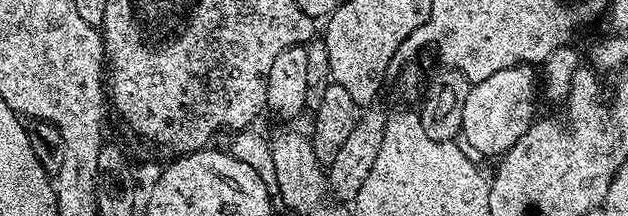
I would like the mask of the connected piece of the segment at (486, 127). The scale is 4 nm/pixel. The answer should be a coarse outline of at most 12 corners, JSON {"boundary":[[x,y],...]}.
{"boundary":[[525,64],[470,85],[461,134],[506,154],[533,125],[539,78]]}

